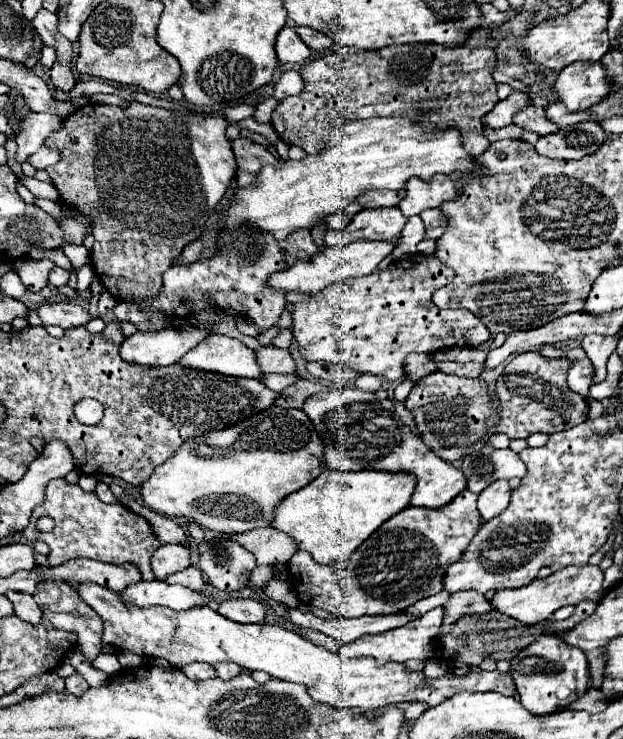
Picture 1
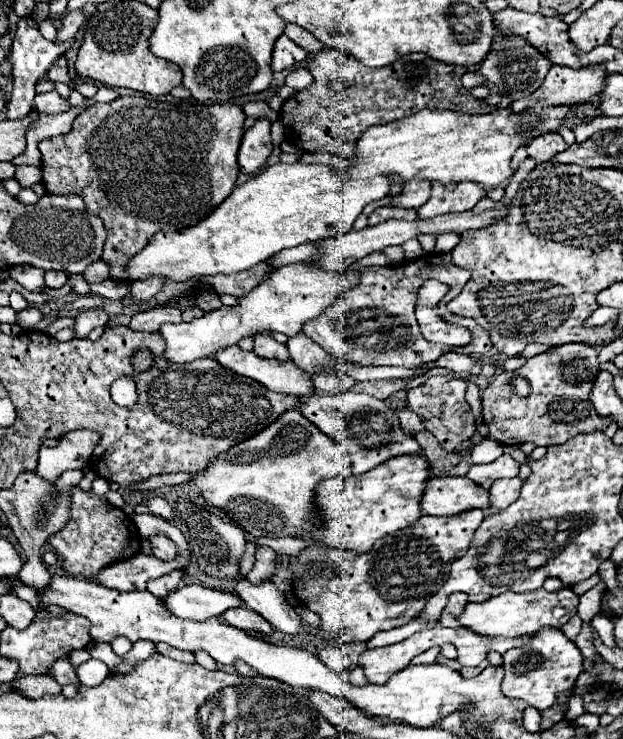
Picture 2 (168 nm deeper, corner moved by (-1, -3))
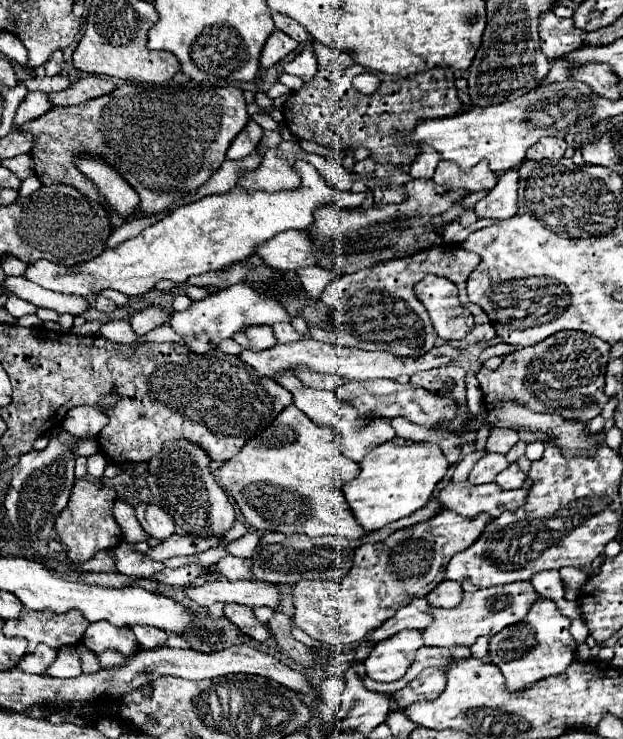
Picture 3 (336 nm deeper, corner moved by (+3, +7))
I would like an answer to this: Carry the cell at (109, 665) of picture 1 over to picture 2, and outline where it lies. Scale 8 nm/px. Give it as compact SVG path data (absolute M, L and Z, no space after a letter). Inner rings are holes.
M91 658L91 660L83 662L83 664L79 664L75 668L75 672L77 672L77 678L79 678L81 684L85 684L85 686L97 686L109 674L109 668L101 660Z

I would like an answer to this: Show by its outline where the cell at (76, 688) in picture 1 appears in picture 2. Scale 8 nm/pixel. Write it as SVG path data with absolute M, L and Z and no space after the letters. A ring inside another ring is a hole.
M67 658L65 660L57 660L57 664L51 664L47 674L55 676L55 680L61 686L65 686L65 684L79 684L77 674L75 674L75 670L73 670L73 666L71 666L71 662Z

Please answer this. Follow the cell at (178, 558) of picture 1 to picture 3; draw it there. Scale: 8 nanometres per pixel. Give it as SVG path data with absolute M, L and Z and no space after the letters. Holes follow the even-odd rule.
M137 504L135 506L135 516L139 520L139 524L143 526L143 530L157 540L165 540L169 538L169 534L173 534L175 530L175 522L171 520L171 516L161 510L159 506L149 506L149 504Z

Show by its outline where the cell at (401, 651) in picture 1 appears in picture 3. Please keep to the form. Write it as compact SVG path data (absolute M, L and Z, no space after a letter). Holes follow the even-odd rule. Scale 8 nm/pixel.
M401 630L381 640L365 658L367 676L379 682L399 680L415 658L415 650L423 646L421 630Z

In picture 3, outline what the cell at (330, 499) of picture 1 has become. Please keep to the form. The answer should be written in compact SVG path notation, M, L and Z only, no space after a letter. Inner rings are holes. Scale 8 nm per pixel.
M393 438L391 442L371 450L359 466L359 476L351 482L345 482L343 492L359 526L365 530L379 530L423 508L431 500L435 484L445 476L449 462L435 444Z

